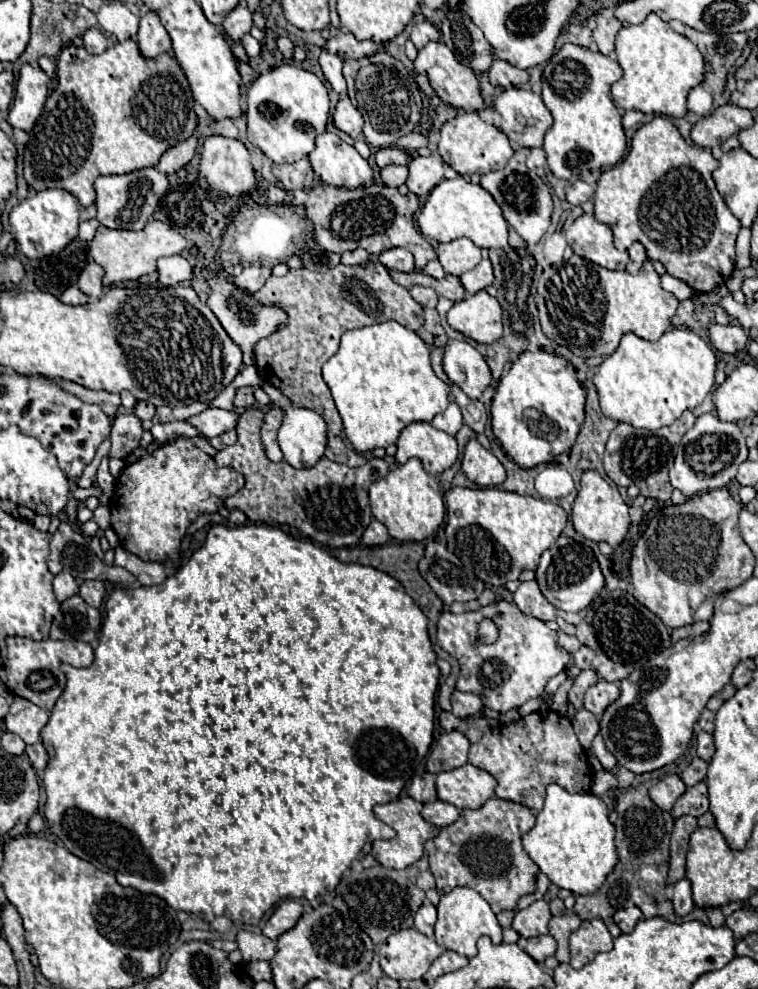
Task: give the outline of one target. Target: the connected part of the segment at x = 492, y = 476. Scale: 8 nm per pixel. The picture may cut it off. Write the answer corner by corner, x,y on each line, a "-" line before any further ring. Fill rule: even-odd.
472,436
470,442
466,444
464,458
462,458
462,470
472,482
476,482
482,488
500,486
506,480
504,466
498,462
498,458
492,452
480,446
476,436

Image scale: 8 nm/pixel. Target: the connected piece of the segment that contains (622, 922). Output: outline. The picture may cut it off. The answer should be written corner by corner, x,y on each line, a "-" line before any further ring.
630,906
630,908
622,908
622,910
618,910
616,914
614,914
614,922
620,926
620,930
622,932
632,932
634,930
634,926
638,924
638,920
642,918
642,912
640,912
640,908
636,908
636,906

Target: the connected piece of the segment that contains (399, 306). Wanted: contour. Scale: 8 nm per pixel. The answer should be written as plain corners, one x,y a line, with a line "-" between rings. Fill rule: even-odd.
368,260
360,266
338,264
324,274
306,268
290,270
282,278
270,276
254,296
258,296
262,304
276,302
288,312
288,326
258,342
254,350
258,370
296,406
318,412
328,424
328,436
342,434
342,418
322,378
322,364
338,350
340,336
346,330
386,320
396,320
408,330
418,330
424,324
422,306
404,286
396,284
390,272
376,260

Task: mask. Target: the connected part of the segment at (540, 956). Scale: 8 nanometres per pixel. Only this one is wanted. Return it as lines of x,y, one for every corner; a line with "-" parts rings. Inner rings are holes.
546,934
546,936
536,936
536,938
526,938
526,940
520,940
520,948
532,956
538,964
542,964
548,956
554,956
556,952
556,940

